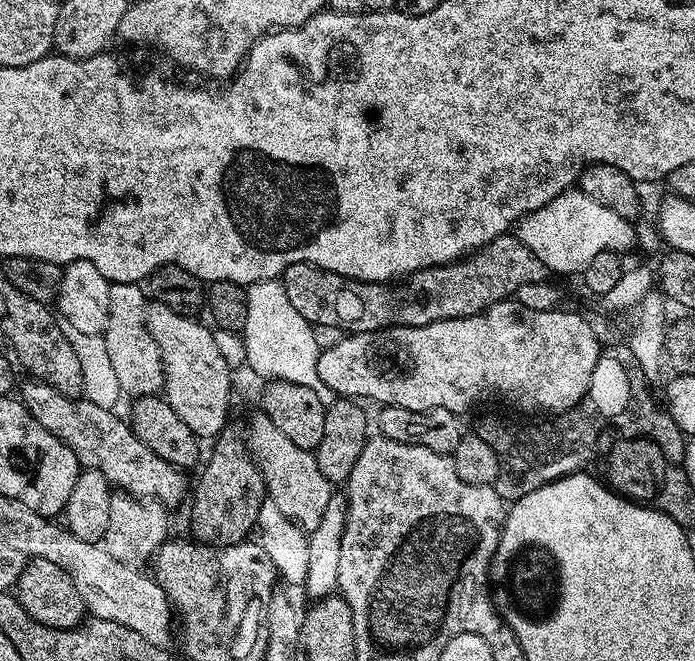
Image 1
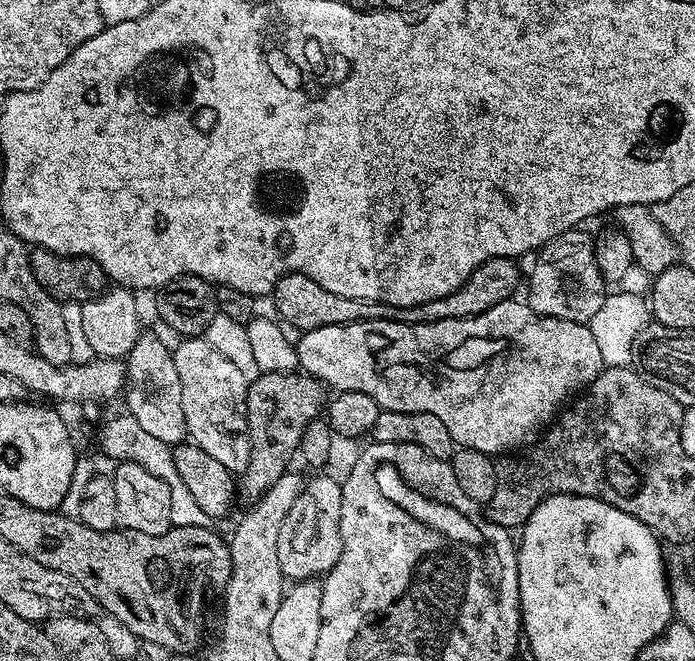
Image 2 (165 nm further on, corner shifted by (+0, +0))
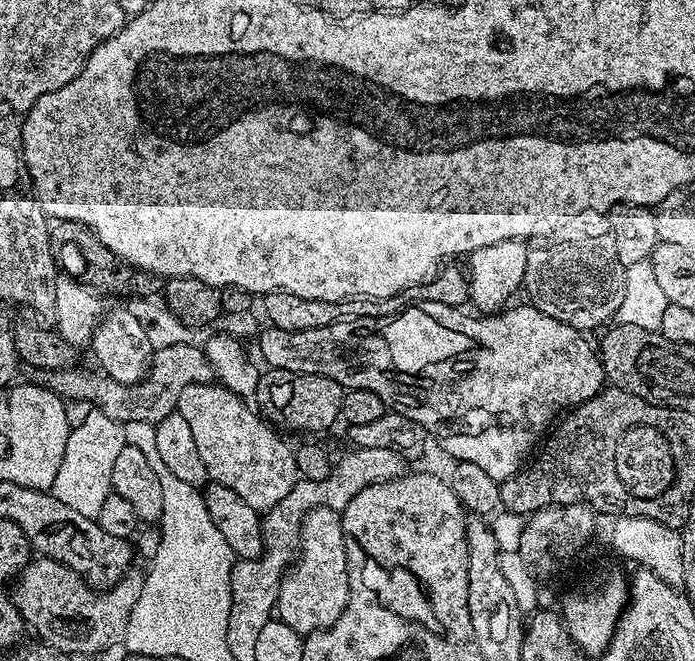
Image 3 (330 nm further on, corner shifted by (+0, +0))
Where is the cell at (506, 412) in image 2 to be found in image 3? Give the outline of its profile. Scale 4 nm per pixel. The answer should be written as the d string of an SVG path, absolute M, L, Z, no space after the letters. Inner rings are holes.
M423 302L422 306L412 306L416 308L405 307L391 318L381 315L356 316L353 320L341 318L335 320L330 326L318 326L318 330L291 332L268 326L259 333L258 342L260 342L261 354L268 359L266 362L268 368L301 372L307 376L325 376L338 382L346 390L354 388L370 390L370 394L378 394L378 398L382 398L385 409L406 415L420 423L425 428L427 435L433 441L436 439L453 456L451 458L453 461L474 462L481 470L486 470L486 474L490 474L490 478L502 481L510 479L513 474L525 467L526 461L533 455L534 449L537 447L536 439L540 435L543 437L549 431L550 425L561 413L575 408L584 400L594 398L606 384L604 367L600 364L599 355L594 351L593 345L592 348L588 345L588 340L584 337L587 335L581 329L566 326L562 322L558 322L558 318L550 318L550 314L542 314L542 310L532 307L531 303L523 303L517 308L505 307L495 314L467 316L463 307L451 308L442 302Z

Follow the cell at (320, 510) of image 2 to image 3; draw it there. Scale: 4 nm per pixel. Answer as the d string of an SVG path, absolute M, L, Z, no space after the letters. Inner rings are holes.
M326 507L310 510L302 522L298 555L280 584L275 615L298 633L320 632L338 622L348 605L349 594L346 542L340 512Z

